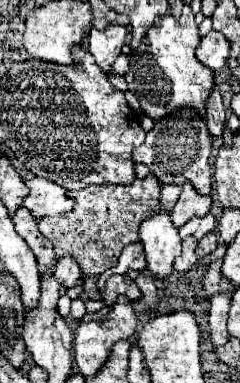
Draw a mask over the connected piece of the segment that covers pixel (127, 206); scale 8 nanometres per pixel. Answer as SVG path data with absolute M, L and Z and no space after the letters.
M151 173L145 179L135 179L133 185L91 185L79 191L69 191L69 197L75 201L75 207L69 213L43 217L39 221L39 231L53 243L57 257L63 257L65 253L77 257L85 275L83 291L89 299L101 299L97 289L99 275L117 263L123 247L139 241L137 229L145 219L145 213L157 213L159 193L161 183Z

